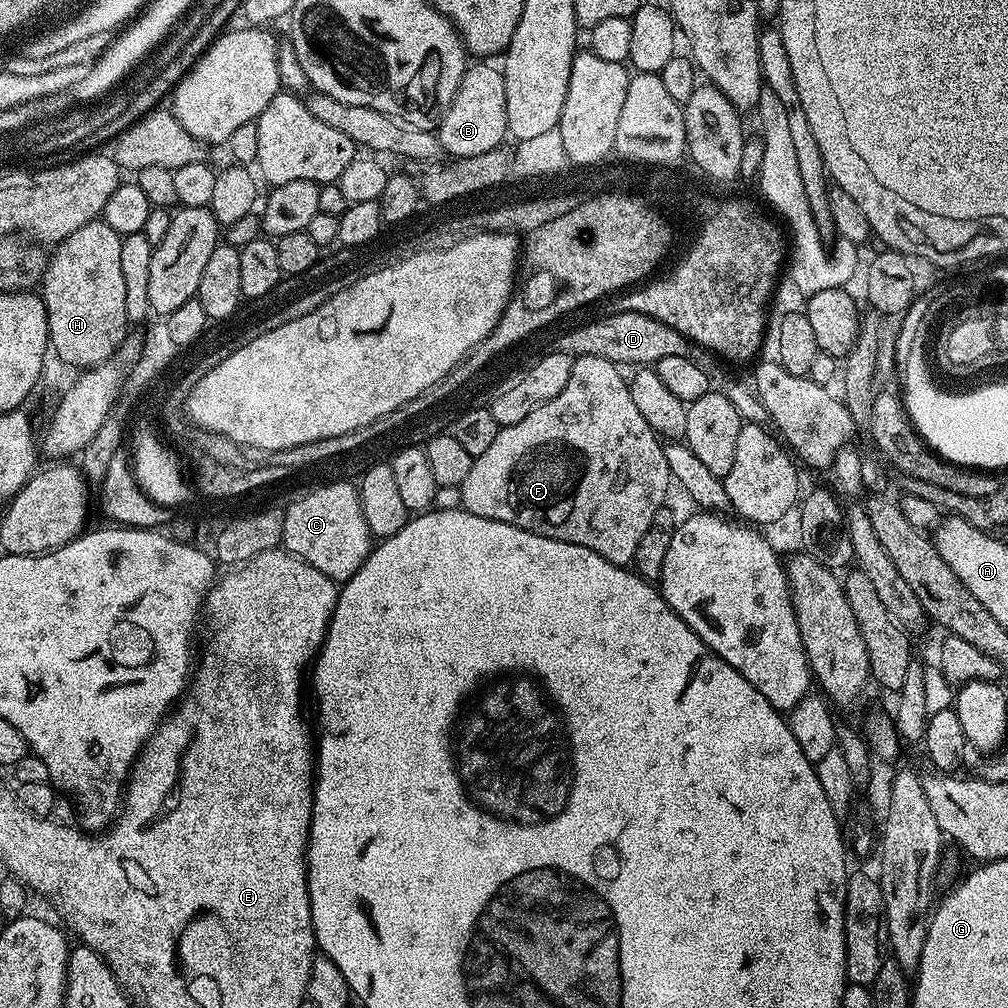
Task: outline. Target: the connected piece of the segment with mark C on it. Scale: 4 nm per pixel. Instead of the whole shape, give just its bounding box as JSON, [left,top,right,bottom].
[283,478,374,580]

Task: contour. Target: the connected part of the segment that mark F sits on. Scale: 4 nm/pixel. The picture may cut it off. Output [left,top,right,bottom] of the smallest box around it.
[459,356,670,565]

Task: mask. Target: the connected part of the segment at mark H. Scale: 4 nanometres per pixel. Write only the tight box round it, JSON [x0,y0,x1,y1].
[42,218,130,370]

